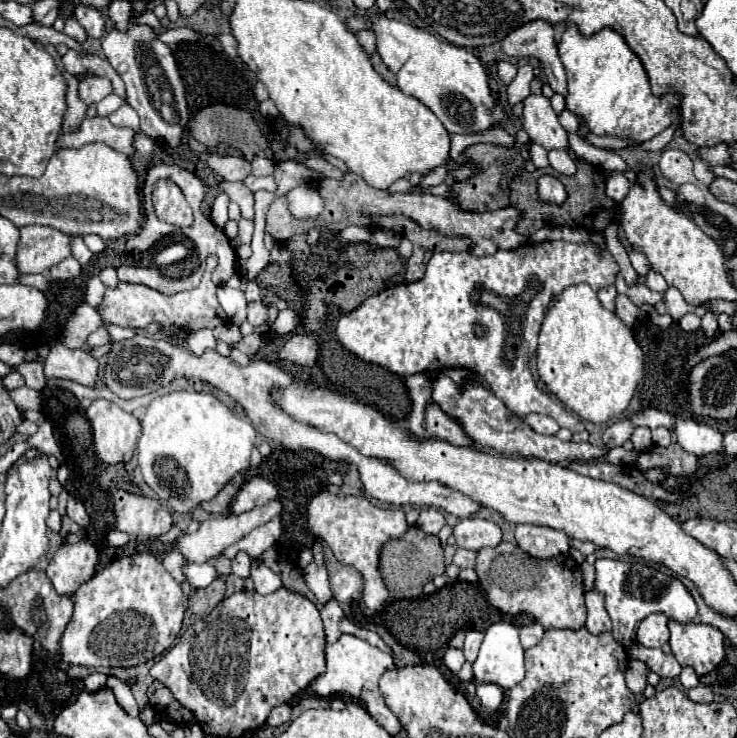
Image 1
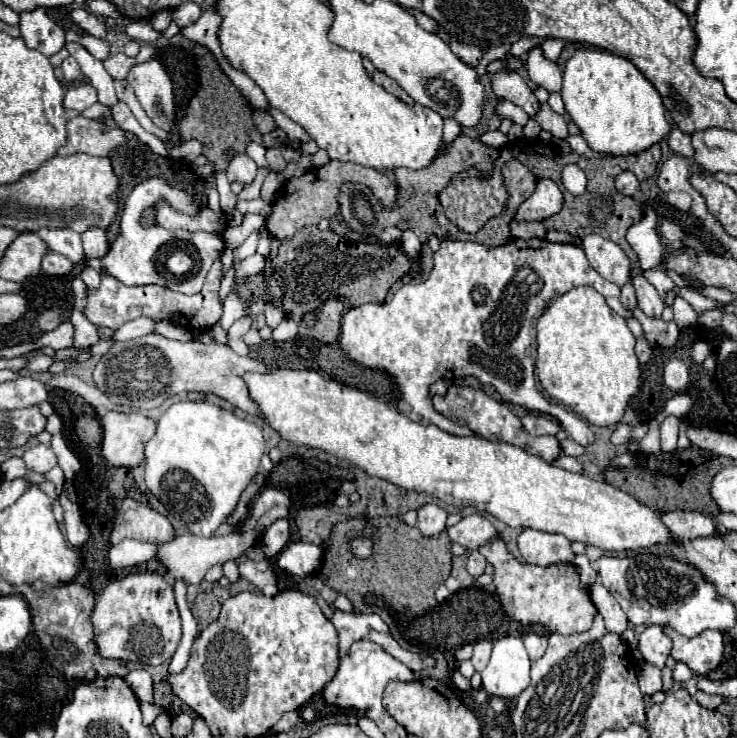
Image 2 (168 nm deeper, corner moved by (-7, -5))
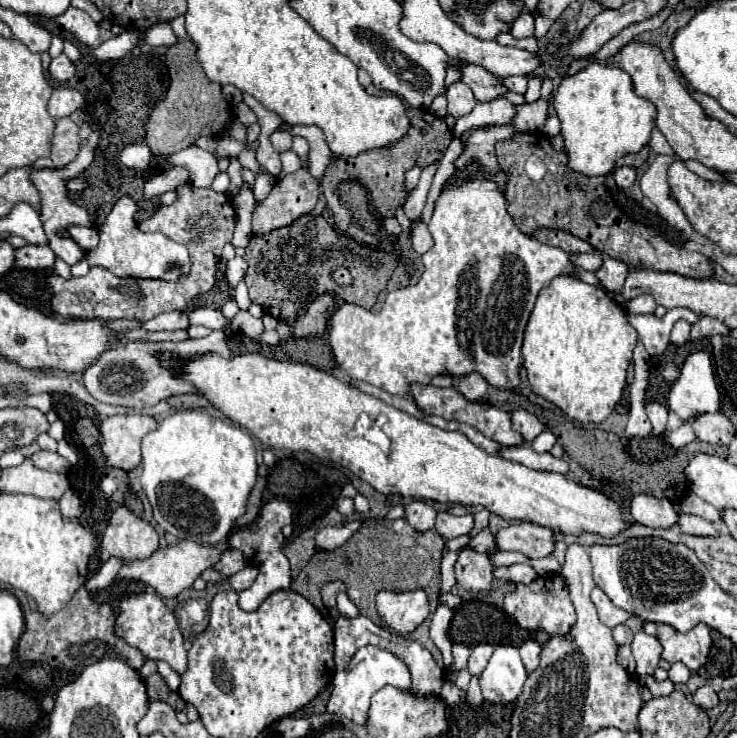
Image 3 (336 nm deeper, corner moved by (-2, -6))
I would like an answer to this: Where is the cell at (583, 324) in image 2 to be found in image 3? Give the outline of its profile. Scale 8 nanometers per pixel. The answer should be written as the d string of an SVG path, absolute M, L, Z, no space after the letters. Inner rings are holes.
M559 275L539 291L525 327L521 355L533 393L557 405L571 419L601 423L623 395L635 345L637 331L619 303L595 285Z

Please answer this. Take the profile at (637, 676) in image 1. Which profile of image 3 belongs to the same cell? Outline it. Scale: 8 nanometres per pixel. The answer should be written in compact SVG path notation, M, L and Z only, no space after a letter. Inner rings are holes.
M647 677L647 679L641 679L639 683L641 683L641 685L645 685L645 687L649 687L649 691L651 691L651 695L653 695L653 697L671 695L671 693L673 693L673 689L675 689L675 685L673 685L673 681L671 681L671 679L655 681L653 677Z

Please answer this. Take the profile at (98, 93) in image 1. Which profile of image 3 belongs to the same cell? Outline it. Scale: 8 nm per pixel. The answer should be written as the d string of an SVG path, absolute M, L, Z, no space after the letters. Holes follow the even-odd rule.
M57 87L51 93L47 111L49 111L51 117L61 119L61 117L69 117L73 111L81 109L83 105L85 105L83 93L79 93L75 89L69 89L69 87Z

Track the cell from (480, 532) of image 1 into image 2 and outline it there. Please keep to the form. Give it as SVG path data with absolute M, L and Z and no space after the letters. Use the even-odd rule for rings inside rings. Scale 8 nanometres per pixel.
M480 514L464 516L456 526L448 528L452 542L462 544L466 550L478 550L480 546L498 538L498 530Z

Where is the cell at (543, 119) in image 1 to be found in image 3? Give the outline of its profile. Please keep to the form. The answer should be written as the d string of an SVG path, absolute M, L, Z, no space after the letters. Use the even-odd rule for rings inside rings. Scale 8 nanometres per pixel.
M461 61L459 71L461 71L461 81L471 87L471 91L479 103L491 101L499 95L505 95L505 91L507 91L505 87L499 87L499 77L495 77L493 73L487 73L479 65Z

